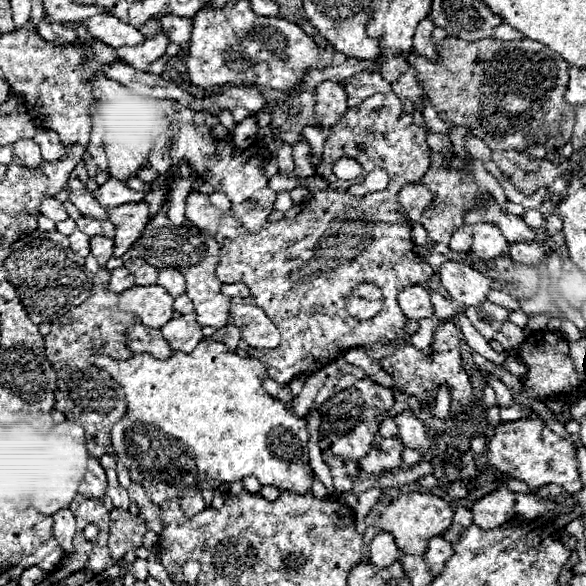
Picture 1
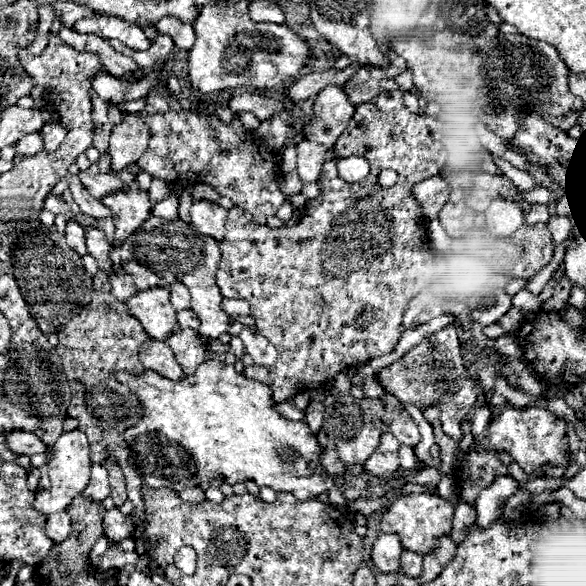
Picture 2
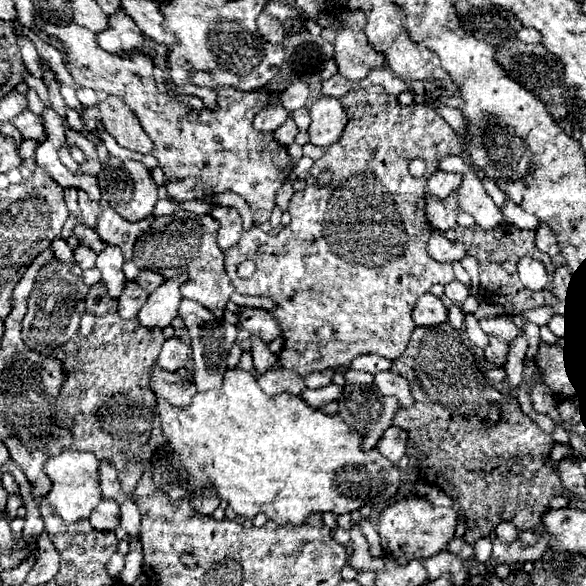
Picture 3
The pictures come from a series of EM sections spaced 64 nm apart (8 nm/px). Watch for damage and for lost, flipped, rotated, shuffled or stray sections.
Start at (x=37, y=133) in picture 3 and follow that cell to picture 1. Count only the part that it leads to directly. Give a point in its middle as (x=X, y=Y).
(x=53, y=148)

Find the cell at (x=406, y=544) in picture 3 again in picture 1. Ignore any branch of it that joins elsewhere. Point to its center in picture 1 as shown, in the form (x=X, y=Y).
(x=411, y=521)

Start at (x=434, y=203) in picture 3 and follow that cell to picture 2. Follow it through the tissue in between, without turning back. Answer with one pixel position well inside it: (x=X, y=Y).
(x=486, y=187)

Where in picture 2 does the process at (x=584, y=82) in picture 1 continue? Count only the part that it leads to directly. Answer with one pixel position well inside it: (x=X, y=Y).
(x=581, y=86)

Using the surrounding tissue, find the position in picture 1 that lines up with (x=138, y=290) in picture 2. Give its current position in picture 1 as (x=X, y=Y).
(x=135, y=285)

